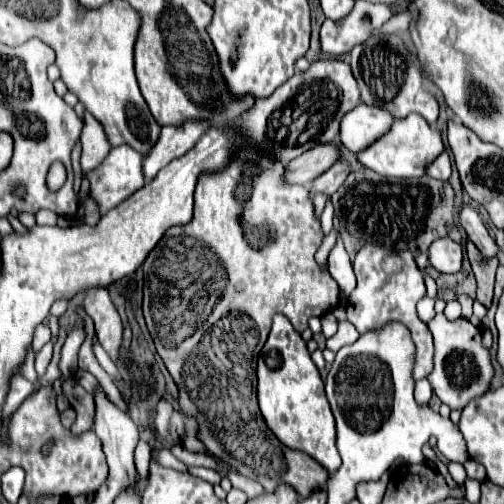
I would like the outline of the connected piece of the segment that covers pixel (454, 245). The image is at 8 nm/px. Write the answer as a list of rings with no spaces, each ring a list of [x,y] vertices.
[[[439,238],[429,246],[429,264],[437,272],[453,274],[459,272],[463,260],[463,250],[459,242],[453,242],[451,238]]]

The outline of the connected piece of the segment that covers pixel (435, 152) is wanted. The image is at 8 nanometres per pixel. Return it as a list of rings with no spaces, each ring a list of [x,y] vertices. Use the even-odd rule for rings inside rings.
[[[409,114],[403,120],[395,120],[391,124],[391,130],[387,130],[383,138],[377,138],[371,146],[367,146],[367,150],[357,152],[357,160],[369,170],[375,170],[377,174],[383,174],[387,178],[419,178],[441,152],[443,142],[439,130],[429,126],[419,114]]]

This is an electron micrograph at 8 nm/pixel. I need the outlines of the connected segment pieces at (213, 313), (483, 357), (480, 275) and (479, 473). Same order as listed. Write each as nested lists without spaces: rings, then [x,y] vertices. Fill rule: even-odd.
[[[243,146],[239,148],[239,154],[233,158],[233,162],[219,174],[205,174],[199,178],[197,188],[195,188],[195,214],[193,220],[185,226],[173,226],[169,228],[163,238],[157,242],[155,250],[151,250],[151,254],[147,256],[147,260],[143,262],[143,274],[145,274],[145,286],[143,286],[143,316],[147,322],[147,330],[155,342],[155,350],[157,354],[163,358],[165,368],[169,370],[171,378],[175,380],[177,388],[179,388],[179,412],[185,416],[191,416],[199,422],[199,440],[205,444],[205,448],[217,456],[219,460],[223,460],[225,464],[229,464],[231,468],[235,468],[239,474],[249,476],[253,480],[257,480],[265,492],[273,492],[281,482],[289,484],[301,498],[307,498],[307,494],[311,494],[317,488],[325,488],[327,484],[327,470],[315,462],[309,454],[303,452],[295,452],[287,446],[283,446],[275,434],[265,426],[265,420],[259,412],[257,406],[257,358],[259,352],[267,340],[267,334],[271,330],[271,318],[273,314],[281,312],[285,314],[293,328],[297,332],[303,332],[307,328],[307,320],[311,316],[323,316],[325,312],[329,312],[331,308],[335,308],[339,304],[339,288],[337,282],[319,268],[319,264],[315,262],[315,252],[321,246],[323,240],[323,232],[321,232],[321,224],[313,214],[313,202],[309,196],[309,190],[303,186],[289,186],[289,184],[281,184],[281,174],[283,174],[283,164],[281,162],[273,162],[271,158],[267,158],[265,154],[255,152],[251,146]],[[261,164],[267,164],[267,172],[261,172]]]
[[[437,314],[433,320],[427,322],[427,326],[433,334],[435,344],[433,370],[427,380],[443,404],[447,404],[451,410],[463,410],[473,398],[483,396],[489,390],[495,376],[491,354],[481,340],[481,328],[473,326],[465,318],[447,320],[445,314]]]
[[[467,240],[467,256],[477,280],[477,300],[489,308],[493,298],[493,284],[495,284],[495,270],[497,270],[497,258],[483,258],[477,246]]]
[[[467,460],[463,466],[465,466],[465,470],[467,470],[467,476],[469,476],[469,478],[479,480],[479,482],[483,482],[483,480],[487,478],[487,472],[483,470],[483,466],[479,466],[479,462],[475,462],[475,460]]]

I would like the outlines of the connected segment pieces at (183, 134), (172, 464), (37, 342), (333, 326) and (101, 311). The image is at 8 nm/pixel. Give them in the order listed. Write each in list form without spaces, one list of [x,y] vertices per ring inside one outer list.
[[[185,122],[183,126],[163,126],[159,142],[145,156],[145,180],[153,180],[171,160],[191,150],[197,140],[209,130],[207,122]]]
[[[163,448],[163,450],[155,450],[153,456],[155,456],[155,460],[161,462],[163,466],[169,466],[169,468],[179,470],[179,472],[189,472],[189,466],[183,464],[181,460],[177,460],[177,458],[171,454],[171,450],[167,450],[167,448]]]
[[[43,323],[39,324],[37,328],[35,329],[34,336],[33,336],[33,341],[32,341],[32,347],[37,354],[41,348],[50,342],[51,340],[51,331],[50,328]]]
[[[326,313],[321,318],[321,325],[322,325],[322,334],[325,336],[325,338],[330,338],[335,334],[335,332],[338,329],[338,321],[333,316],[332,313]]]
[[[93,286],[85,290],[85,300],[83,300],[85,312],[93,318],[95,322],[95,332],[97,340],[101,346],[109,352],[113,360],[119,360],[119,350],[121,350],[121,318],[111,302],[109,290],[103,286]]]

